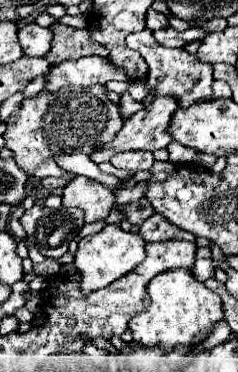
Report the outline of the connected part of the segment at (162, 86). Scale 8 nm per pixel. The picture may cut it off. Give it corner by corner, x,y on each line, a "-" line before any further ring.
143,29
139,33
131,33
127,37
127,45
131,49
137,49
141,53
141,57
147,61
149,77
147,77
145,83
149,87
157,89
155,95
173,95
173,97
179,99
179,107
193,105
201,99
211,99
213,97
213,93
211,93
213,65
207,65
207,63
199,61
197,55
187,53
183,47
169,48
159,45
149,29

